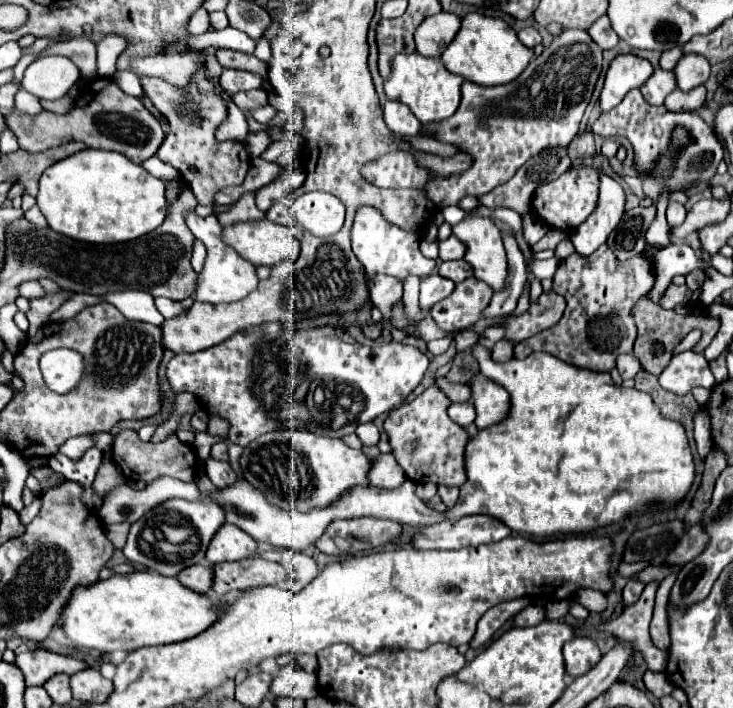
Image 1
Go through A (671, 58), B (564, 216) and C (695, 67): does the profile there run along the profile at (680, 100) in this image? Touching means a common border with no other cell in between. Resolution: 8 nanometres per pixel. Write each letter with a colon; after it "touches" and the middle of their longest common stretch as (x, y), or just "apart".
A: apart
B: apart
C: touches (690, 89)

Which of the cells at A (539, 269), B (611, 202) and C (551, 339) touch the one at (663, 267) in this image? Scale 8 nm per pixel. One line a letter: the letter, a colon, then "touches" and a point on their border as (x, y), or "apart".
A: apart
B: apart
C: touches (654, 274)

